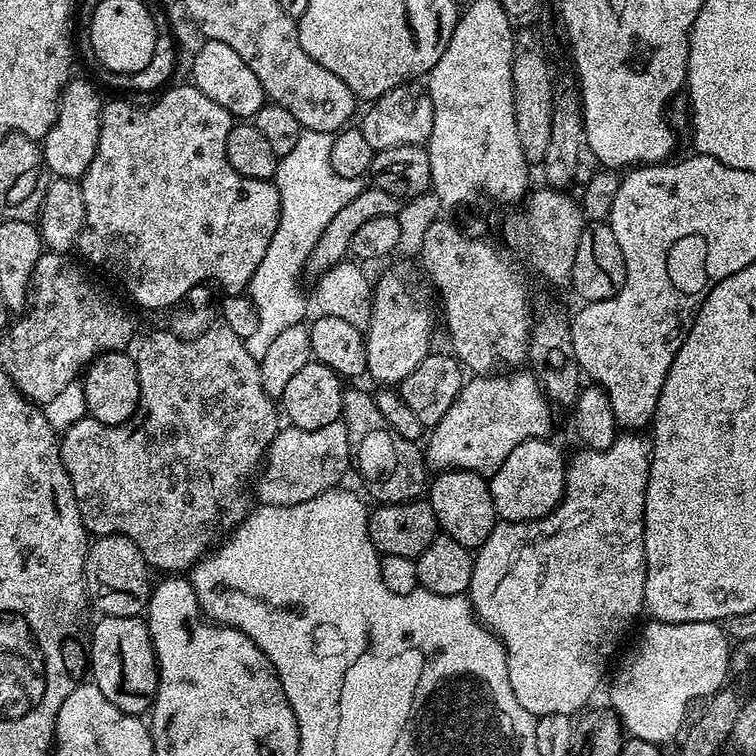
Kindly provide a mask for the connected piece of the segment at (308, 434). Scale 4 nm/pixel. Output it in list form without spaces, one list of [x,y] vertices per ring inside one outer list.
[[[343,419],[330,422],[330,426],[322,426],[322,430],[281,427],[274,442],[268,447],[268,455],[264,457],[262,467],[255,477],[254,496],[256,492],[259,503],[270,506],[298,506],[298,502],[310,502],[310,498],[318,498],[323,492],[333,491],[339,485],[336,483],[350,472],[351,459],[350,440]]]

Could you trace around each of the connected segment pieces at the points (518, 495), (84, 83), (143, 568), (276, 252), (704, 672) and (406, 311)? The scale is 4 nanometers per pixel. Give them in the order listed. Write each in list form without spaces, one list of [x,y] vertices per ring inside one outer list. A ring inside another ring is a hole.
[[[528,439],[516,446],[489,477],[488,489],[497,517],[503,523],[523,524],[548,516],[560,504],[565,490],[567,461],[549,439]]]
[[[69,79],[60,92],[60,105],[54,126],[44,135],[42,149],[45,166],[53,177],[61,176],[79,180],[86,174],[98,148],[100,119],[105,101],[100,92],[88,80]]]
[[[98,536],[89,543],[84,567],[84,590],[87,599],[105,616],[140,616],[148,608],[153,581],[148,581],[150,569],[142,558],[142,550],[125,536]]]
[[[301,131],[298,143],[290,154],[279,157],[276,165],[274,183],[280,195],[280,217],[278,218],[278,230],[274,230],[274,238],[270,238],[270,246],[266,246],[266,255],[262,262],[258,262],[258,270],[254,270],[254,278],[250,278],[246,295],[252,300],[258,314],[258,327],[255,333],[244,339],[246,350],[255,360],[261,360],[266,356],[271,343],[282,334],[287,327],[301,324],[305,321],[306,300],[304,292],[300,289],[300,275],[305,275],[308,267],[308,259],[318,246],[318,238],[322,238],[322,232],[326,226],[330,226],[334,214],[342,210],[349,202],[354,202],[358,194],[366,186],[363,179],[342,178],[334,174],[334,166],[330,166],[330,146],[333,133]]]
[[[715,620],[685,624],[648,622],[632,653],[621,662],[607,703],[629,737],[666,746],[681,735],[689,719],[688,707],[695,700],[707,700],[724,687],[730,676],[729,651],[730,637]]]
[[[384,272],[380,281],[375,281],[372,293],[372,317],[366,329],[364,337],[366,342],[366,366],[367,375],[373,376],[380,386],[398,386],[430,354],[428,348],[432,344],[432,312],[428,309],[428,300],[424,292],[404,272]]]

